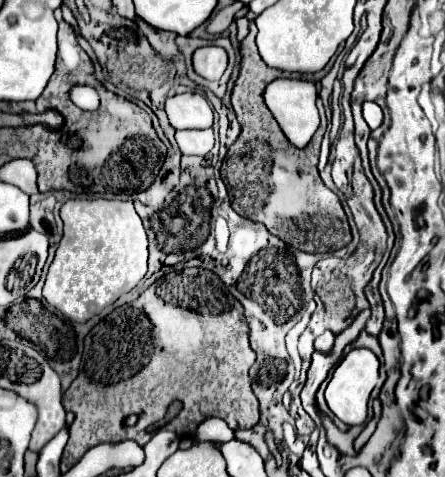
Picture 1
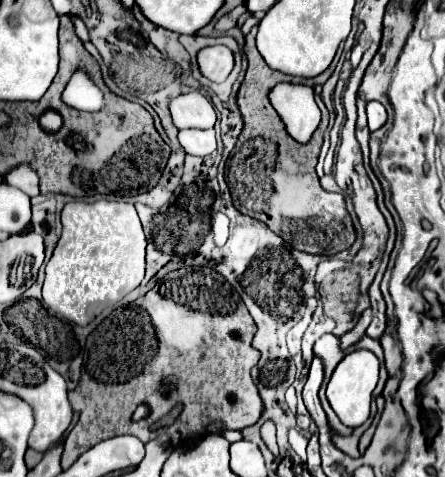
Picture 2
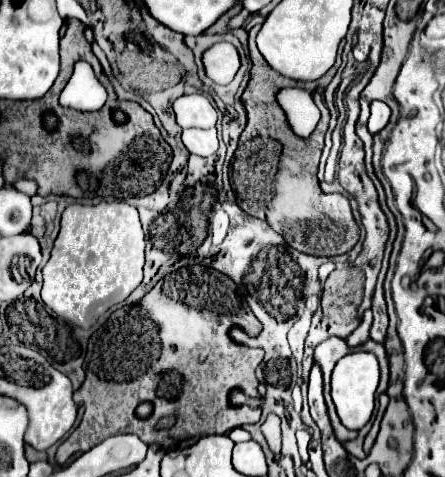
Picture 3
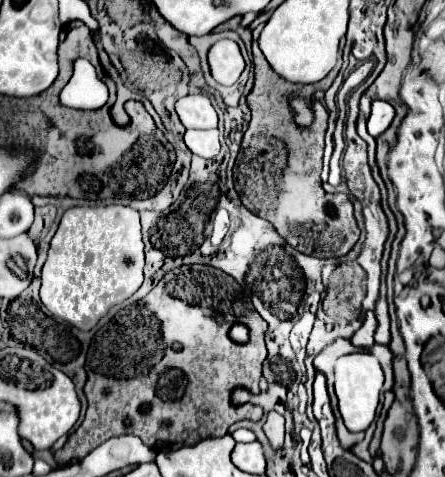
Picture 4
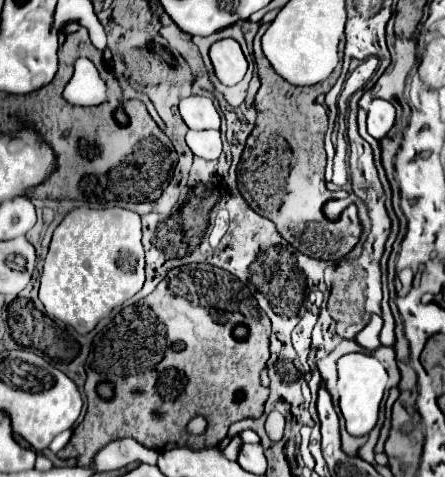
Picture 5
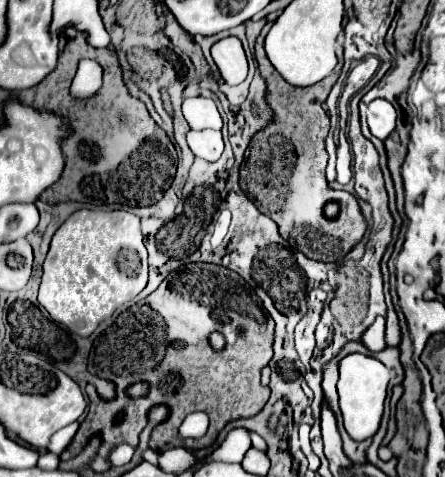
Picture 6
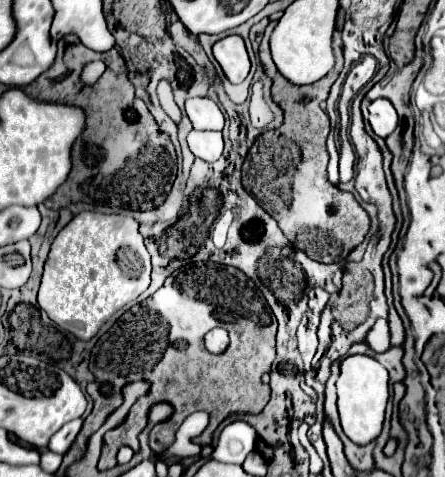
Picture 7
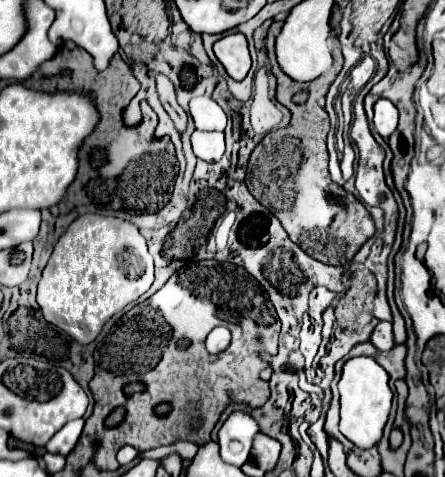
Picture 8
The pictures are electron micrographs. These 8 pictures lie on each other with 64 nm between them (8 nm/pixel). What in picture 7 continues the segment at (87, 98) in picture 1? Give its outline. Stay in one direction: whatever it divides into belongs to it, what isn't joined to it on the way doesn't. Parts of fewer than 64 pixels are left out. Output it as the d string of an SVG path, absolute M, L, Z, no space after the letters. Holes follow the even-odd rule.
M90 62L90 64L86 64L84 70L82 70L82 74L80 74L80 82L88 84L88 86L94 86L96 80L102 76L104 68L106 66L102 62Z

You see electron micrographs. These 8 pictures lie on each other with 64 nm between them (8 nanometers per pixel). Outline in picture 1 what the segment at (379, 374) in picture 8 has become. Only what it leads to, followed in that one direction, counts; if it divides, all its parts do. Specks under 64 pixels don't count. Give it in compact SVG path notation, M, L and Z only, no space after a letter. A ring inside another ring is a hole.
M368 348L350 350L342 358L342 362L336 366L332 380L328 382L328 388L326 388L326 404L344 424L348 424L348 426L364 424L364 420L368 416L370 392L372 392L374 384L378 382L378 368L380 368L380 362L374 356L374 352Z

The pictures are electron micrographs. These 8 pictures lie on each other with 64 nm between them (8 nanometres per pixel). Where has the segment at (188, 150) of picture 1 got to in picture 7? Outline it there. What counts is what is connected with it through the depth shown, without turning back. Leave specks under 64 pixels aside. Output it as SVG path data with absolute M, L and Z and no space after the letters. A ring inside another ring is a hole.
M192 130L188 134L188 146L196 158L206 162L216 162L224 150L222 132L198 132Z

